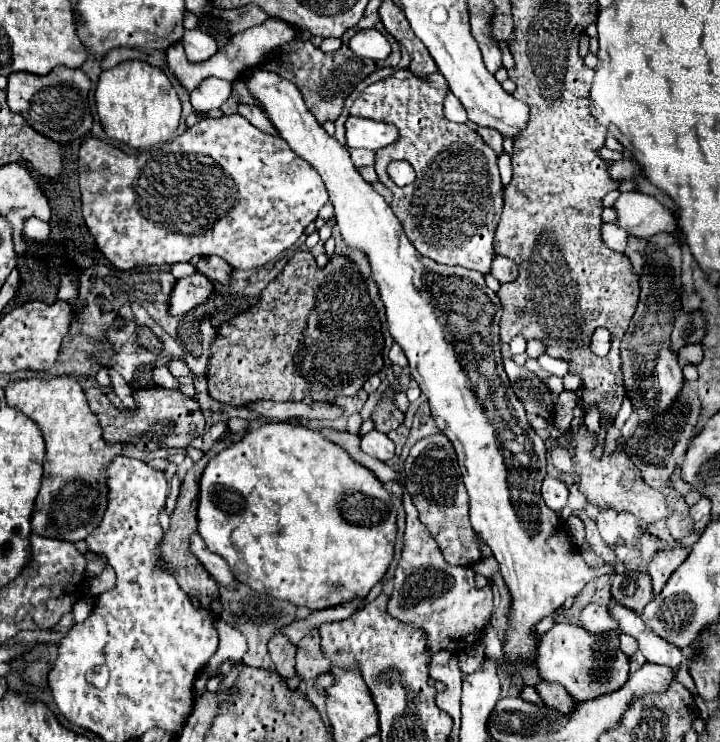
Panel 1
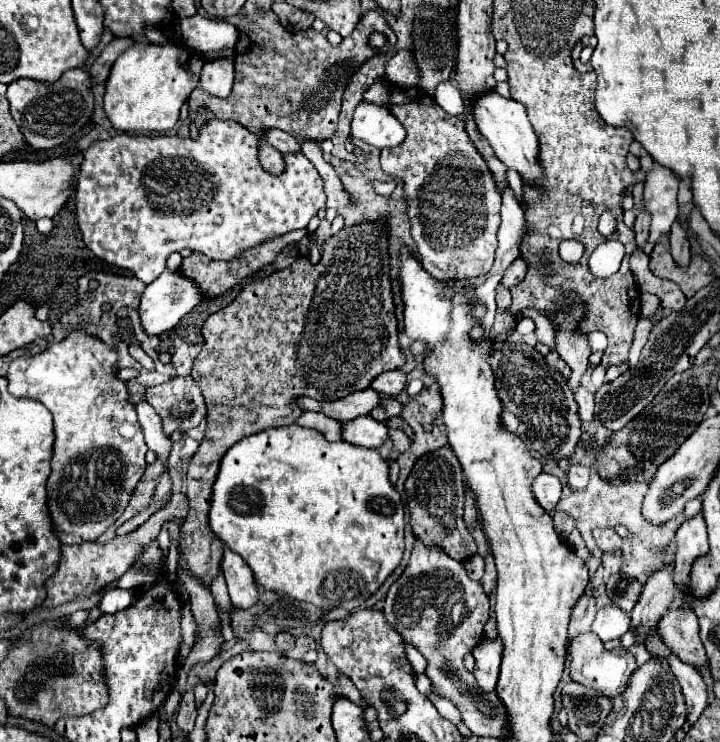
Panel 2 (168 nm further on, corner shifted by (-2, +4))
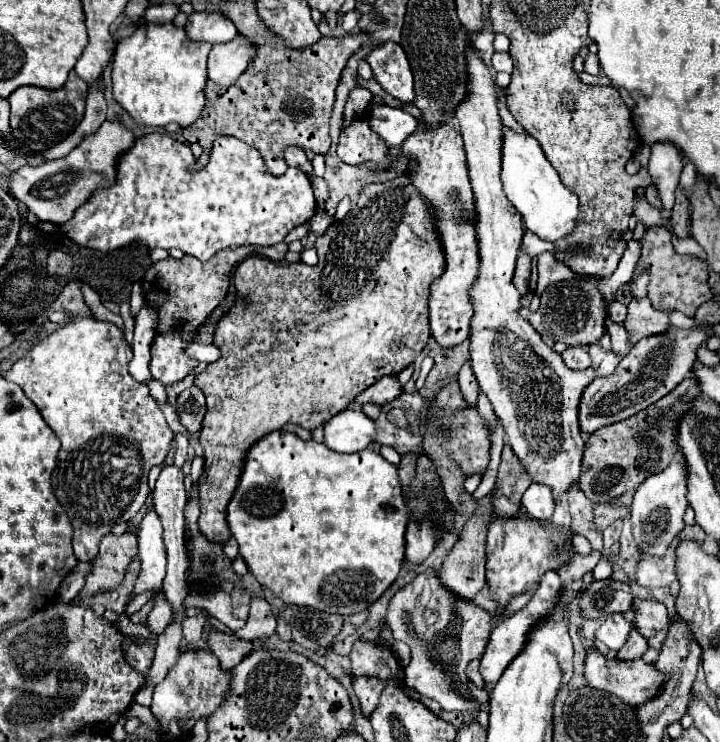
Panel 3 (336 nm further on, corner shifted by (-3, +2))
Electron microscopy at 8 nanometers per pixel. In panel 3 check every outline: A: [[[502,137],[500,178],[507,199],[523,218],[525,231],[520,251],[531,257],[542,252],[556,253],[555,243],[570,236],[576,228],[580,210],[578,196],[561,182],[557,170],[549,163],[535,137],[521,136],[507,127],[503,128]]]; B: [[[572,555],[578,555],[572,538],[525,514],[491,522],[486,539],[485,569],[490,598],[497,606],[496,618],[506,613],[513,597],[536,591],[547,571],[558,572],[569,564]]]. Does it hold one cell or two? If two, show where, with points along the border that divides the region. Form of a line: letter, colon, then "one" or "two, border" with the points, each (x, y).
A: two, border (525, 230), (532, 231), (543, 240), (554, 243)
B: one

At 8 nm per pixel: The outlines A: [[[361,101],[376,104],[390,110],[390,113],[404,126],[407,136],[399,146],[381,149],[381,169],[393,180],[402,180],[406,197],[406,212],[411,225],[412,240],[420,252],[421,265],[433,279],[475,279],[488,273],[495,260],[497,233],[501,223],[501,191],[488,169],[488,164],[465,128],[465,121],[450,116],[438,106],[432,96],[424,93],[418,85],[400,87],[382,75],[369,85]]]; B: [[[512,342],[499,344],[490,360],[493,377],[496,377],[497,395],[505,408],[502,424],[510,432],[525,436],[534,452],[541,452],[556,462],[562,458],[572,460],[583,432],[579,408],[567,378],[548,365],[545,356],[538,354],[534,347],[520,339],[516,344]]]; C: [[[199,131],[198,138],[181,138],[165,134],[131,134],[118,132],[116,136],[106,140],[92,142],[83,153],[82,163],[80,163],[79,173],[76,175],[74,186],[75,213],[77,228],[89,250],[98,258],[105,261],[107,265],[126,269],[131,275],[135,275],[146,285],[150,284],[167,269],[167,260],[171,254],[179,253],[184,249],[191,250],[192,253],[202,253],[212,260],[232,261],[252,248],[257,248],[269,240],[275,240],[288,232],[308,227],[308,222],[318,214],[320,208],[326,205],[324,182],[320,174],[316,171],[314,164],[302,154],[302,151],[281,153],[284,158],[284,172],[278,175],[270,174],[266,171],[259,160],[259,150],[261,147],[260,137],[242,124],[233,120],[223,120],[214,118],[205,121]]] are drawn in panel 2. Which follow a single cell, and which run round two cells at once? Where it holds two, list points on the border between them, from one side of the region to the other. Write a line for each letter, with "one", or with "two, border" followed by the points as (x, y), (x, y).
A: one
B: two, border (504, 409), (514, 413), (528, 429), (525, 435)
C: one

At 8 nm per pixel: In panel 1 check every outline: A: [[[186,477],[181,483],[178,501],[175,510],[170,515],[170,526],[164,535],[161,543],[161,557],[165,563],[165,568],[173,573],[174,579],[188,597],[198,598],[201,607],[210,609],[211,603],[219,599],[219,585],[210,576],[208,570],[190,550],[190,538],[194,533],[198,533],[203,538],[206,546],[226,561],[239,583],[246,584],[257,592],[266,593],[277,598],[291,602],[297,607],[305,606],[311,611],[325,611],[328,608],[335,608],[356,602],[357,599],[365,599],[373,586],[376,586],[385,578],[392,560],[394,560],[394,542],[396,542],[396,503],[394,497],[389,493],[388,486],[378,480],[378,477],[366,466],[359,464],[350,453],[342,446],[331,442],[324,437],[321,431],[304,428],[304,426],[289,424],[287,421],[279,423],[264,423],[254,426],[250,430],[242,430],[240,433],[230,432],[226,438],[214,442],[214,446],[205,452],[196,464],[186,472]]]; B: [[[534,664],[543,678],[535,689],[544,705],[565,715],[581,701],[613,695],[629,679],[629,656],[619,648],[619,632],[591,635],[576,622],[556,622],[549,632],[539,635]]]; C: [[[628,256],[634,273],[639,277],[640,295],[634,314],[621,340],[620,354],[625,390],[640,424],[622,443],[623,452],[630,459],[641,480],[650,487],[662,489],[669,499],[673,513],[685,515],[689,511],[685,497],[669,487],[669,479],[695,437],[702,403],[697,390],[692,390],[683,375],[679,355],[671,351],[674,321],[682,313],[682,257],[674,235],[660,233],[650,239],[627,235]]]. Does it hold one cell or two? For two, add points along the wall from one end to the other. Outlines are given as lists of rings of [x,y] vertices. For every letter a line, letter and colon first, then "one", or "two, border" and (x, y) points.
A: two, border (249, 431), (219, 451), (205, 465), (198, 484), (197, 532)
B: two, border (543, 681), (561, 683), (570, 694), (580, 701)
C: two, border (684, 378), (671, 404), (657, 416), (641, 422)

